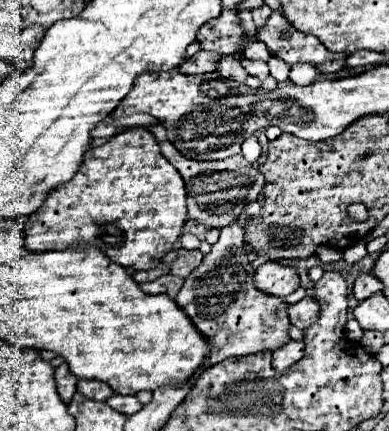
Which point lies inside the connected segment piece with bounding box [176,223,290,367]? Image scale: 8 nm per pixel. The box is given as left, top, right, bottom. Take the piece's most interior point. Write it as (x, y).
(220, 298)

